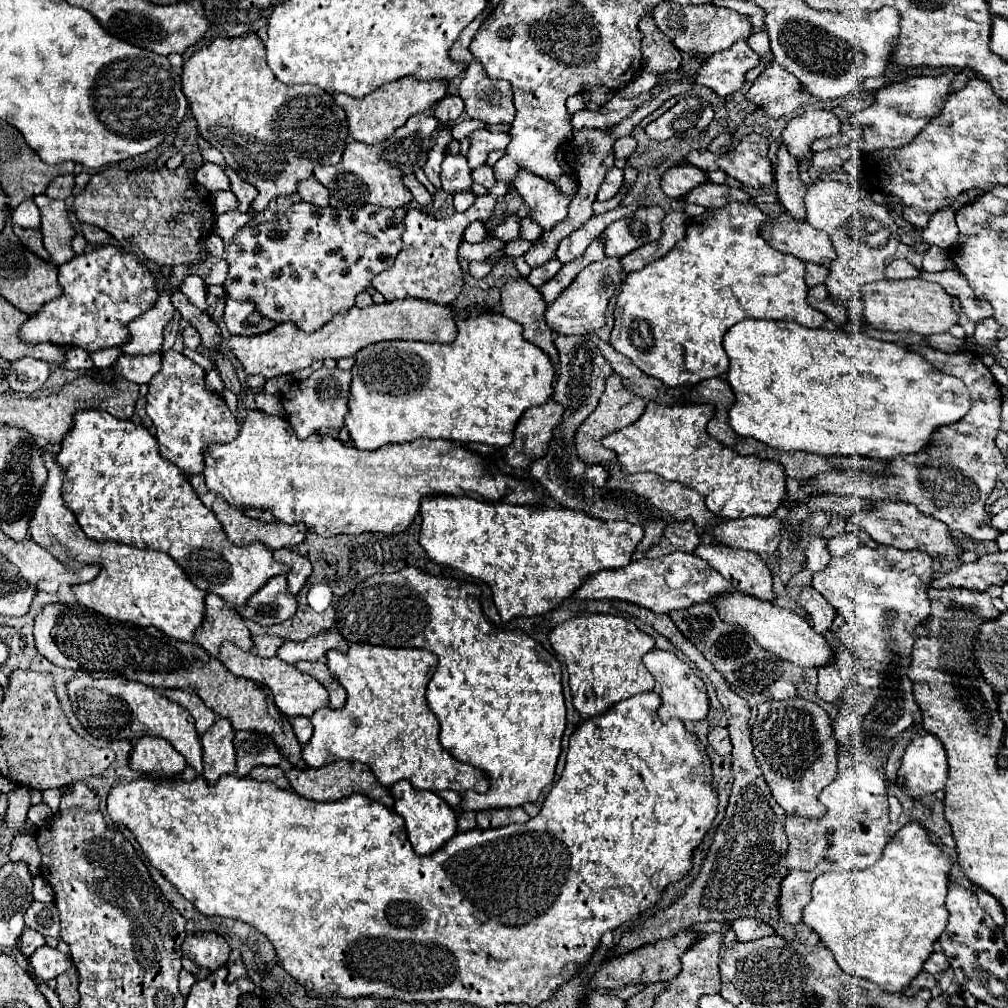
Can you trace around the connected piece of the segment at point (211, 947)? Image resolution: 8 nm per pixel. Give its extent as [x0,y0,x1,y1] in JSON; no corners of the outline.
[181,932,231,972]

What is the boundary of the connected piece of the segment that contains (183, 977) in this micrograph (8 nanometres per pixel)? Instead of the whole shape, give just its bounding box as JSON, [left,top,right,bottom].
[179,970,195,996]

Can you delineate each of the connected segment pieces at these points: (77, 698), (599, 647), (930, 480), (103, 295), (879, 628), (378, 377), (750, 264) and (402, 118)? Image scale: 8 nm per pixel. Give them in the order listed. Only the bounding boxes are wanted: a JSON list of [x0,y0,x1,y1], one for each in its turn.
[[67,672,203,774],[549,614,655,720],[789,348,1005,540],[21,244,159,352],[813,546,931,750],[345,312,553,450],[611,202,827,386],[335,76,449,144]]

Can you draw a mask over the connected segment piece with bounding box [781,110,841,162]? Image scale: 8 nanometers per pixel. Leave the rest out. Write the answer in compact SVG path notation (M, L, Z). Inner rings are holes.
M807 110L789 118L785 130L781 132L781 142L793 154L797 162L807 160L811 144L819 138L839 134L841 122L829 110Z

